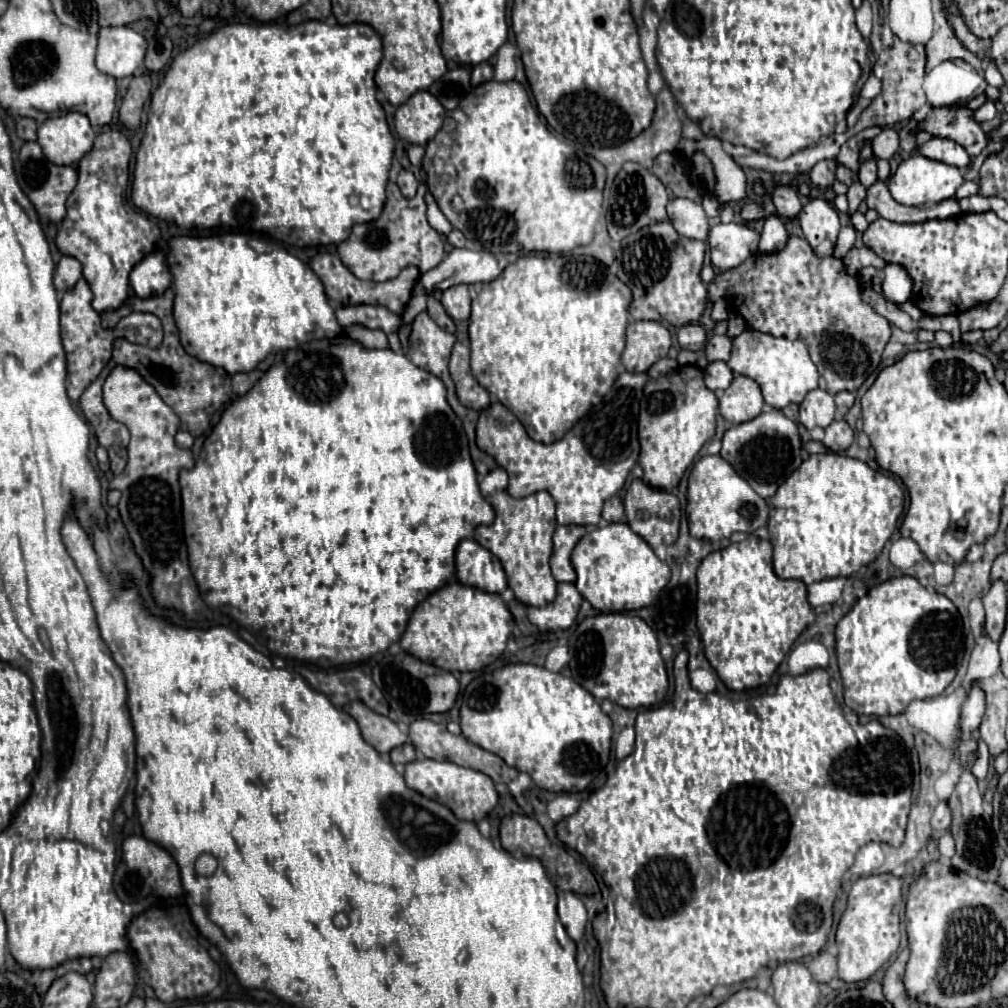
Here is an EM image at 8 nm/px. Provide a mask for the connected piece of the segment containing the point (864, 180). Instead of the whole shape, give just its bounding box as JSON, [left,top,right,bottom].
[859,161,877,187]

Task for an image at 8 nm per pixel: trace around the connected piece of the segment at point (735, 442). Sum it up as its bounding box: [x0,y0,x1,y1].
[721,409,801,497]

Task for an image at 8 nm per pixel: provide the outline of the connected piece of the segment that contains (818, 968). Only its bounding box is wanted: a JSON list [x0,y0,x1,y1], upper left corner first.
[807,951,837,983]

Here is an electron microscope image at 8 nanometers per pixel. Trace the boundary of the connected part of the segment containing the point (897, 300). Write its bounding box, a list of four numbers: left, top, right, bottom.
[883,265,911,305]

